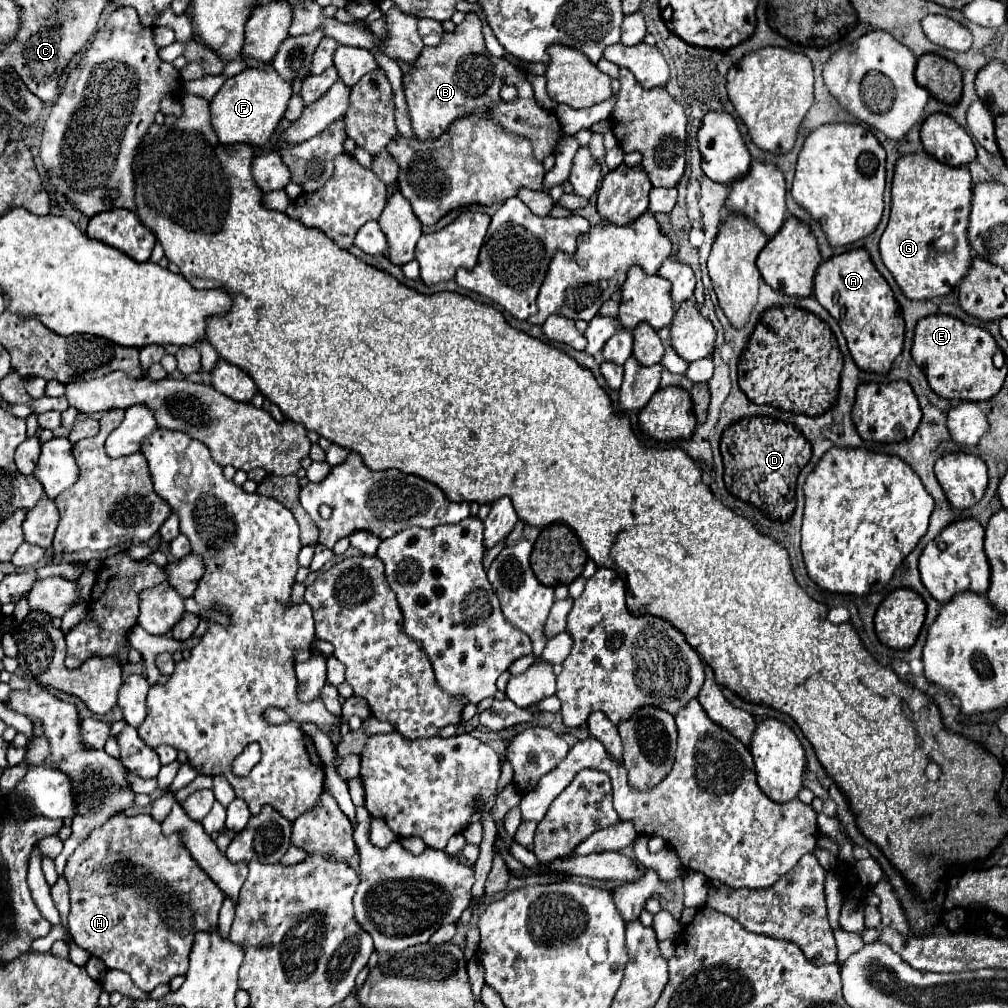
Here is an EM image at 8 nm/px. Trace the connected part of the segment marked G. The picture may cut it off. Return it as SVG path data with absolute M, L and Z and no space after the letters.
M902 155L894 167L892 213L880 239L884 265L892 271L908 299L932 299L950 293L972 263L968 243L968 215L972 179L968 167L946 167L932 155Z

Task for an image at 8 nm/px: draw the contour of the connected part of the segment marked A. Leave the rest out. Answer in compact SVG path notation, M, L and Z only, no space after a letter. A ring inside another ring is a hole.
M852 249L824 261L814 277L814 297L834 319L838 319L848 349L864 371L886 373L904 345L904 319L886 279L874 267L866 249ZM846 307L842 315L840 309Z

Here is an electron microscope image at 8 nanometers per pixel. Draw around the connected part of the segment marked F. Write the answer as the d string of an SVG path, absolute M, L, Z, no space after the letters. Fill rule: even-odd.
M270 65L264 71L244 69L242 73L226 79L220 91L210 101L210 119L220 143L266 145L286 111L290 95L292 95L292 85L282 83L282 79L274 75L274 69Z

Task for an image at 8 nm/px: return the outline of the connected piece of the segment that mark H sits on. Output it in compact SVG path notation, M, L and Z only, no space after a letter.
M152 815L110 817L72 853L64 877L70 887L68 925L76 945L102 959L106 969L128 973L142 991L152 991L158 983L170 983L176 975L186 975L194 935L218 927L218 913L224 903L222 891L190 857L180 835L166 837Z

